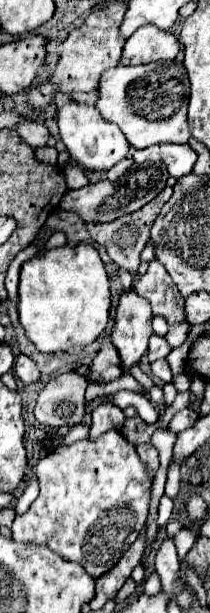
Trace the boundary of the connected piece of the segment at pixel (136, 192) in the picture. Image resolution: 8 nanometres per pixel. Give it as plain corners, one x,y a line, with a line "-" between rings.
146,163
146,165
132,165
122,177
120,181
98,181
98,183
90,183
86,187
74,189
74,191
66,191
62,201
60,201
60,209
66,211
76,211
84,221
114,221
126,213
134,213
140,207
144,207
146,203
152,201
152,197
160,191
160,185
166,187
166,179
168,179
168,171
160,165
160,163

